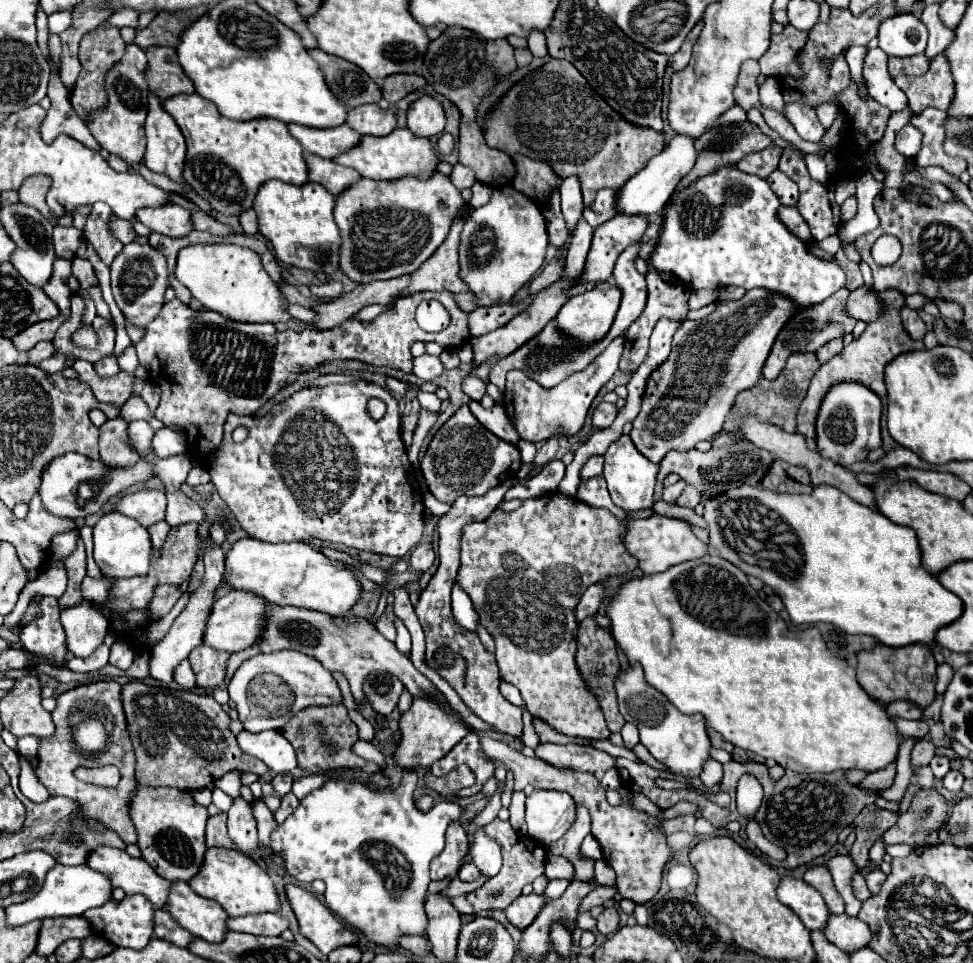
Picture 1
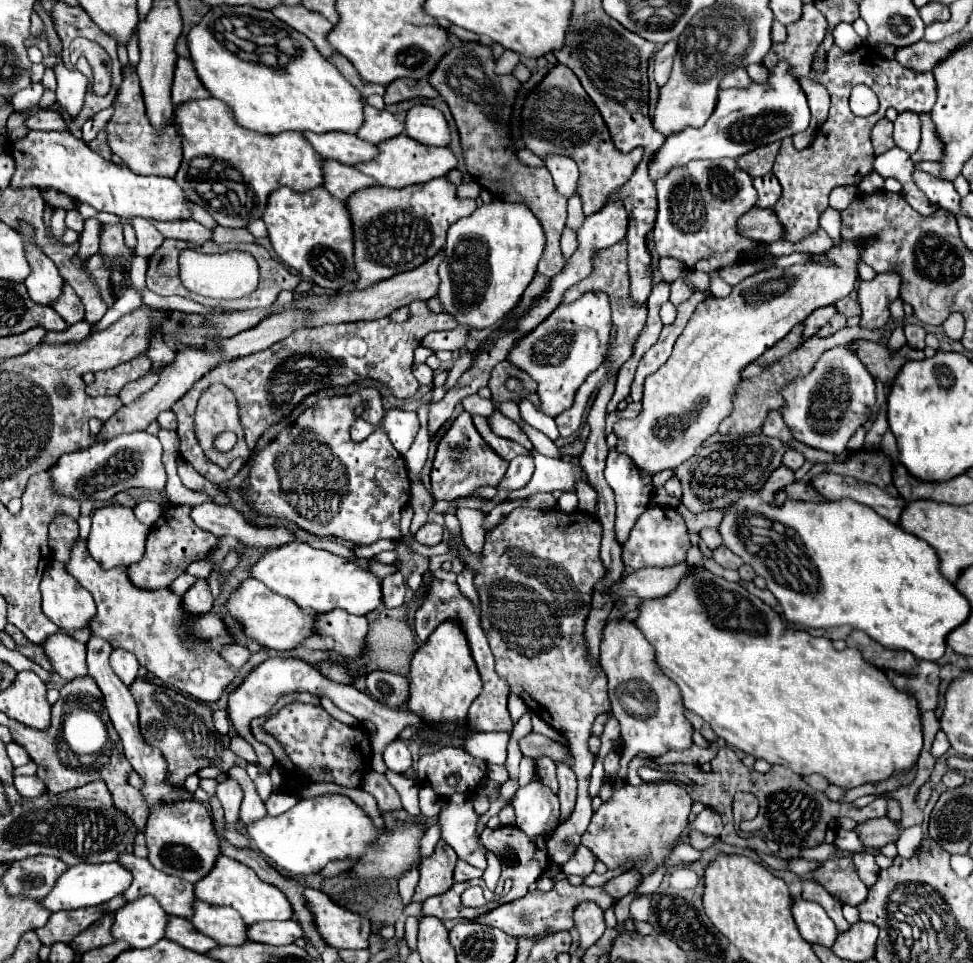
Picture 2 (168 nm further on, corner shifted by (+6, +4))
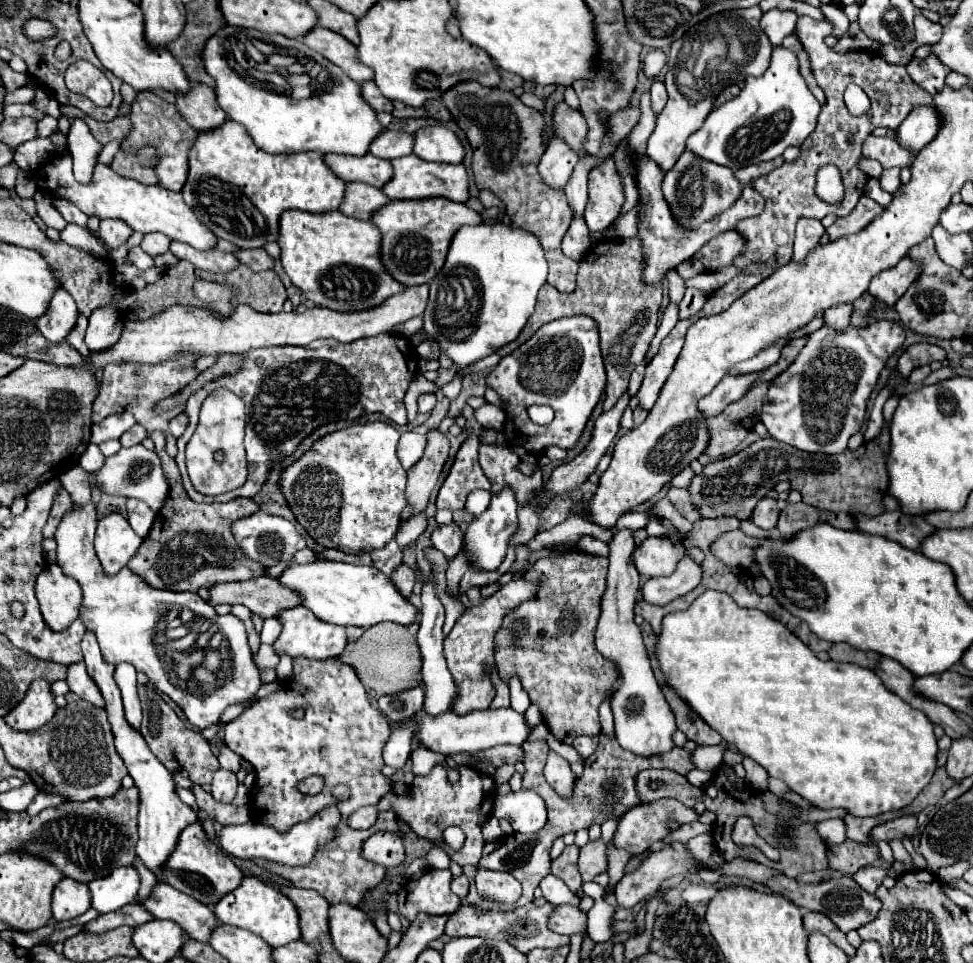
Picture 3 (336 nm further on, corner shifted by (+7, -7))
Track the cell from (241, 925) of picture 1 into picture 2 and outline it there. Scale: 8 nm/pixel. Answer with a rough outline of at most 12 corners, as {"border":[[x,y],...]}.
{"border":[[295,920],[253,924],[249,938],[285,946],[303,938]]}

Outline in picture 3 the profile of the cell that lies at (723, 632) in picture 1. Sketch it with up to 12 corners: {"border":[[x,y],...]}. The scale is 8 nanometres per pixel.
{"border":[[708,589],[664,689],[820,809],[908,807],[934,725]]}

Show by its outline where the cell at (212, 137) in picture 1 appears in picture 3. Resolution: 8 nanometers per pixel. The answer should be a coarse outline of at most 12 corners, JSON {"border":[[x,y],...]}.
{"border":[[226,119],[198,131],[186,205],[240,249],[282,211],[332,211],[344,181],[314,151],[260,151]]}

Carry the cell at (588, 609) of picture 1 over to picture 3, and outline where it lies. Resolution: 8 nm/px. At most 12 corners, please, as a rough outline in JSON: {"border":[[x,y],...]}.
{"border":[[688,555],[670,577],[648,579],[642,599],[668,605],[692,591],[702,569]]}

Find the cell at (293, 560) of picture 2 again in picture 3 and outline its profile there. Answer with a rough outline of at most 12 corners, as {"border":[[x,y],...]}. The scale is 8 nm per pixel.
{"border":[[292,563],[278,581],[326,623],[416,621],[374,567]]}

